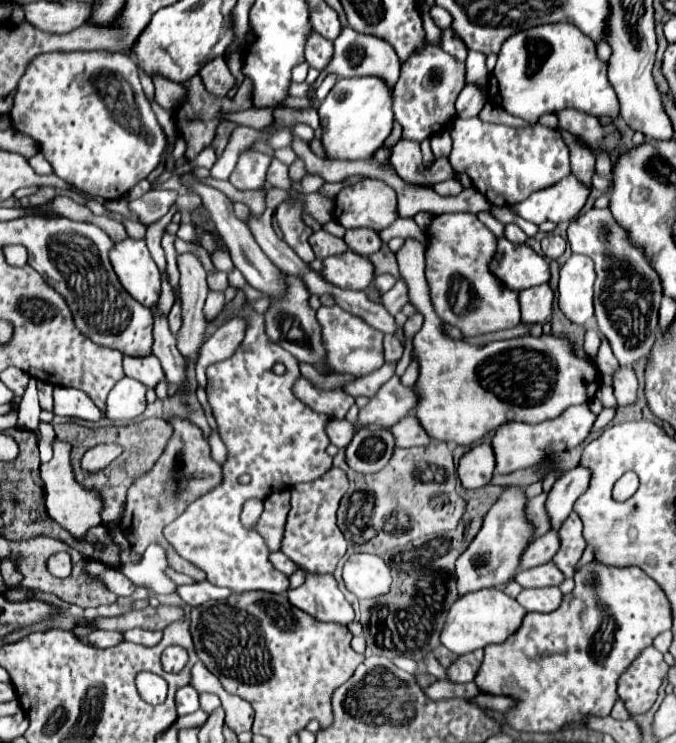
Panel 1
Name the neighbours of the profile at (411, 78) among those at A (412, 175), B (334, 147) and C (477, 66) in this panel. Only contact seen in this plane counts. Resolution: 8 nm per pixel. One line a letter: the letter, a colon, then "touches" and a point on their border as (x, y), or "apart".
A: touches (411, 139)
B: touches (392, 104)
C: touches (465, 72)

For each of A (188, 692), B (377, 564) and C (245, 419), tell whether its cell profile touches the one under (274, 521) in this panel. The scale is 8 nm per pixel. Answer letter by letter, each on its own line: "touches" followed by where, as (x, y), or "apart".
A: apart
B: apart
C: touches (263, 539)

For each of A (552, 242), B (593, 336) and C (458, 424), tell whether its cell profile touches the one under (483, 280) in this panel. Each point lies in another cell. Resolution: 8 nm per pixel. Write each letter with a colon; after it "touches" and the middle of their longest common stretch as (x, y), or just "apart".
A: apart
B: apart
C: touches (428, 289)

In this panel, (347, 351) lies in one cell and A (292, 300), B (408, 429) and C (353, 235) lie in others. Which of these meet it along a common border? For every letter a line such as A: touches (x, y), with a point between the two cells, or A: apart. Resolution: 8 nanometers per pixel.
A: touches (323, 343)
B: apart
C: apart

